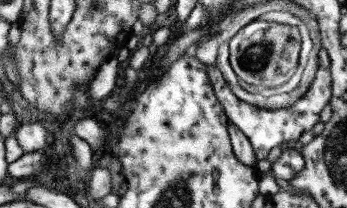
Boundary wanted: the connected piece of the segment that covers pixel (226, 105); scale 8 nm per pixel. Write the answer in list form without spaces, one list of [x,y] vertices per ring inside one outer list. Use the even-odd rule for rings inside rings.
[[[320,49],[317,52],[317,69],[315,70],[314,79],[306,93],[292,106],[288,108],[280,108],[278,110],[264,110],[246,104],[234,96],[230,88],[226,85],[221,72],[215,67],[210,65],[208,69],[209,81],[212,82],[213,92],[217,96],[217,101],[221,104],[228,122],[232,123],[251,144],[253,153],[256,160],[266,158],[270,148],[278,146],[280,142],[288,142],[289,140],[296,141],[302,132],[310,130],[316,122],[318,122],[318,114],[320,110],[326,106],[331,96],[331,79],[329,73],[329,56],[326,51]]]

